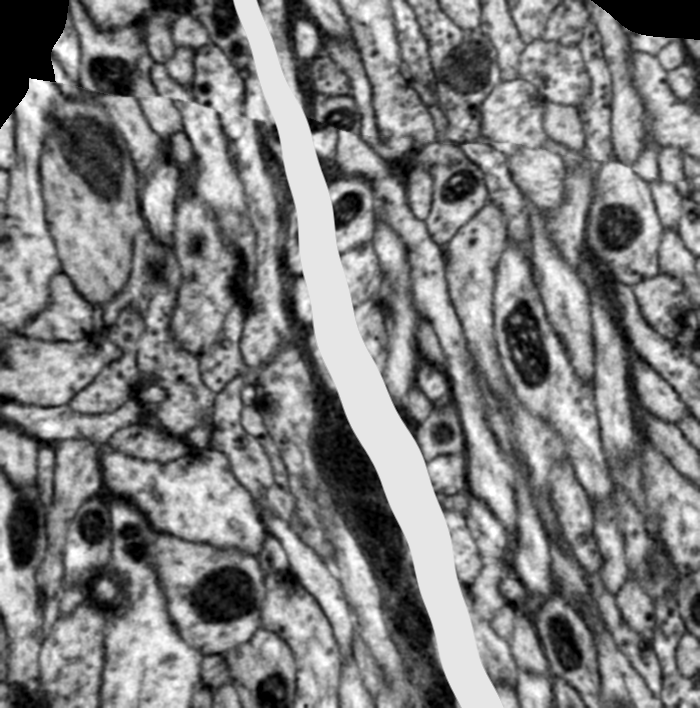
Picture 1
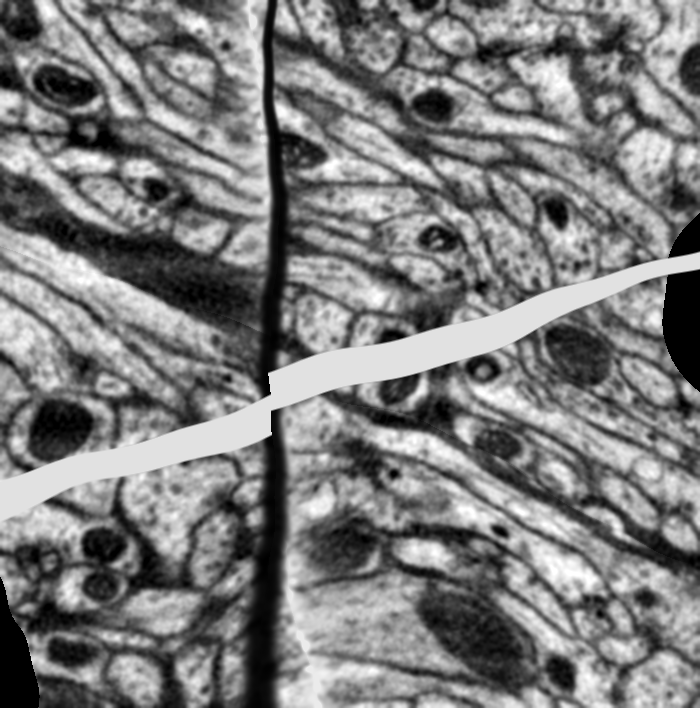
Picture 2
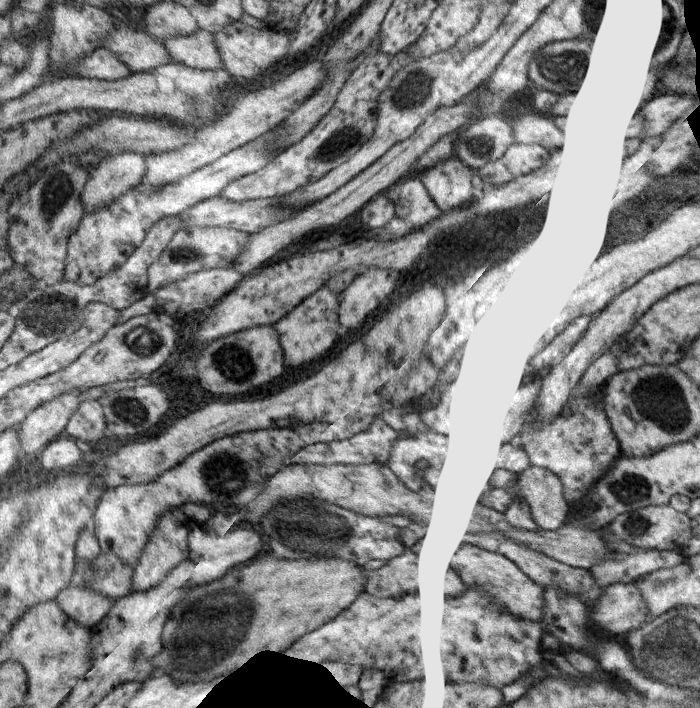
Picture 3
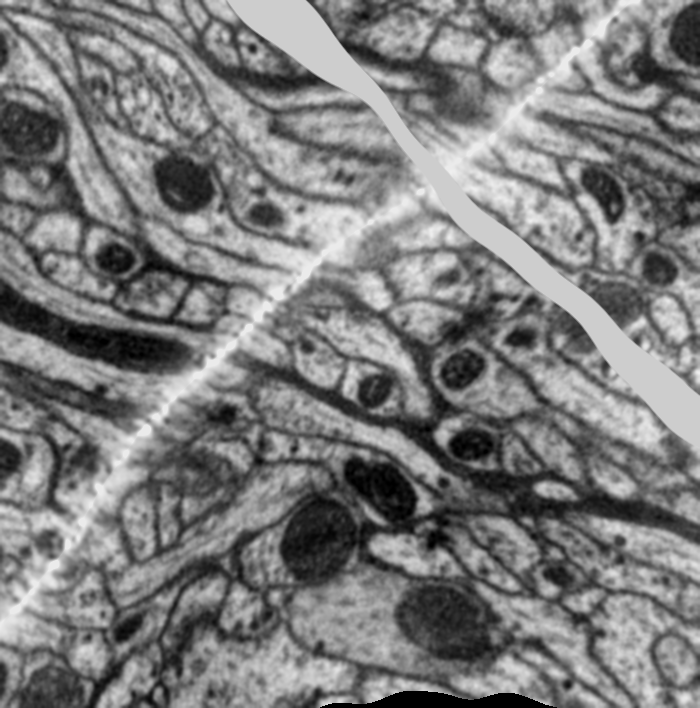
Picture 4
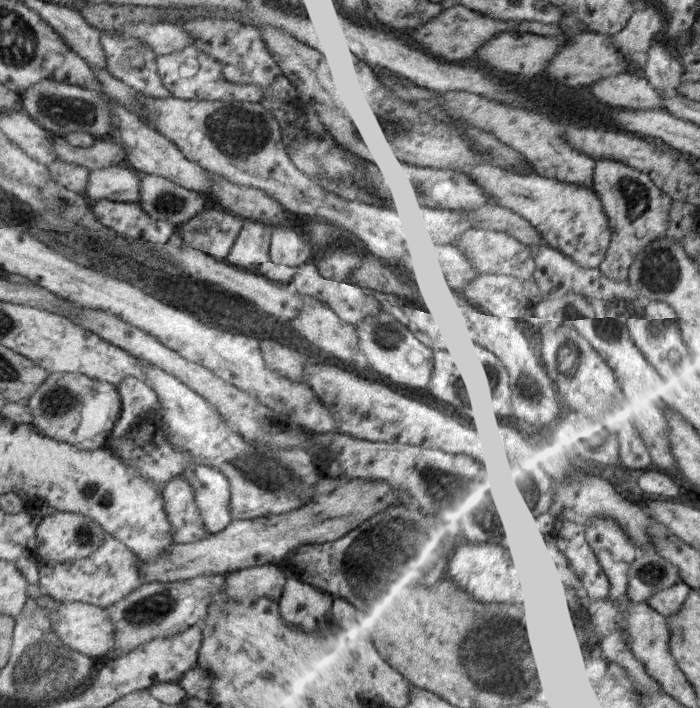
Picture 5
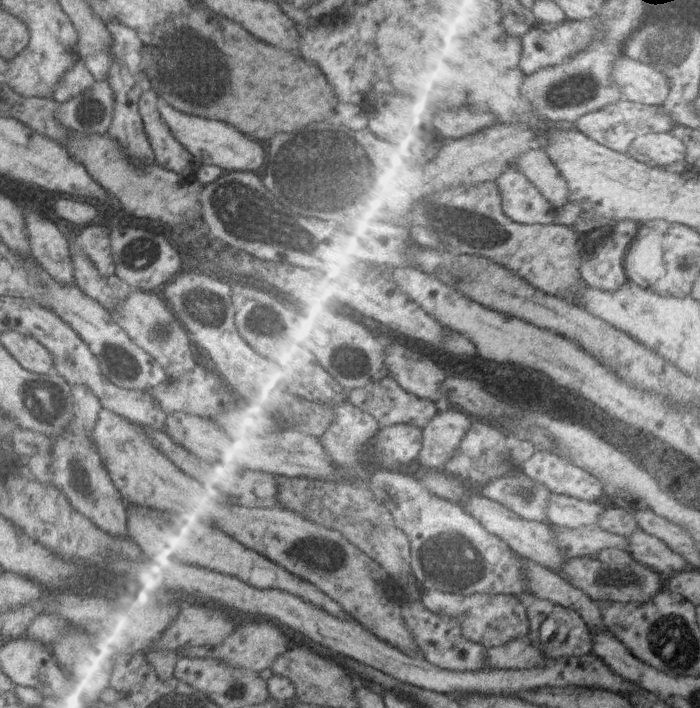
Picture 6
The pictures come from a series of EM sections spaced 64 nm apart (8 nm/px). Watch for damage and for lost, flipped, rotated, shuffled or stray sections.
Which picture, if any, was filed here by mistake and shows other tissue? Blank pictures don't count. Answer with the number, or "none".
none

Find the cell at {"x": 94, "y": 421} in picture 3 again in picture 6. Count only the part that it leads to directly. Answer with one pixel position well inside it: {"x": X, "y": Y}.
{"x": 94, "y": 239}

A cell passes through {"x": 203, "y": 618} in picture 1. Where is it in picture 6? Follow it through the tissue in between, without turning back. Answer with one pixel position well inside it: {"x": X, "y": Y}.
{"x": 666, "y": 255}

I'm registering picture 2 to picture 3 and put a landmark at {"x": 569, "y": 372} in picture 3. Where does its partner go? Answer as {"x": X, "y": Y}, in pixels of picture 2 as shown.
{"x": 161, "y": 388}

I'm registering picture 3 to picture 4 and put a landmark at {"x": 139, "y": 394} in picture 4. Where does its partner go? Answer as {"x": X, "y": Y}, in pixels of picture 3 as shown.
{"x": 458, "y": 334}

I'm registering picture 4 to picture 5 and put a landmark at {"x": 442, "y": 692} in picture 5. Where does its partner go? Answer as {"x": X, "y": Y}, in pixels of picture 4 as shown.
{"x": 392, "y": 665}

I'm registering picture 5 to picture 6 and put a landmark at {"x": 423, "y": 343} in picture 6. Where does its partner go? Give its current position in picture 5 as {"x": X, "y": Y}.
{"x": 314, "y": 356}

